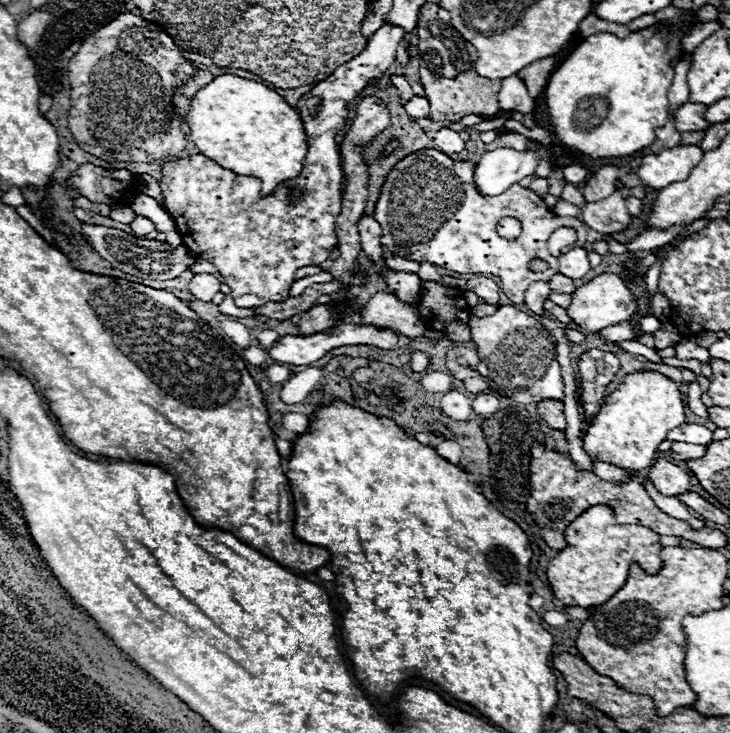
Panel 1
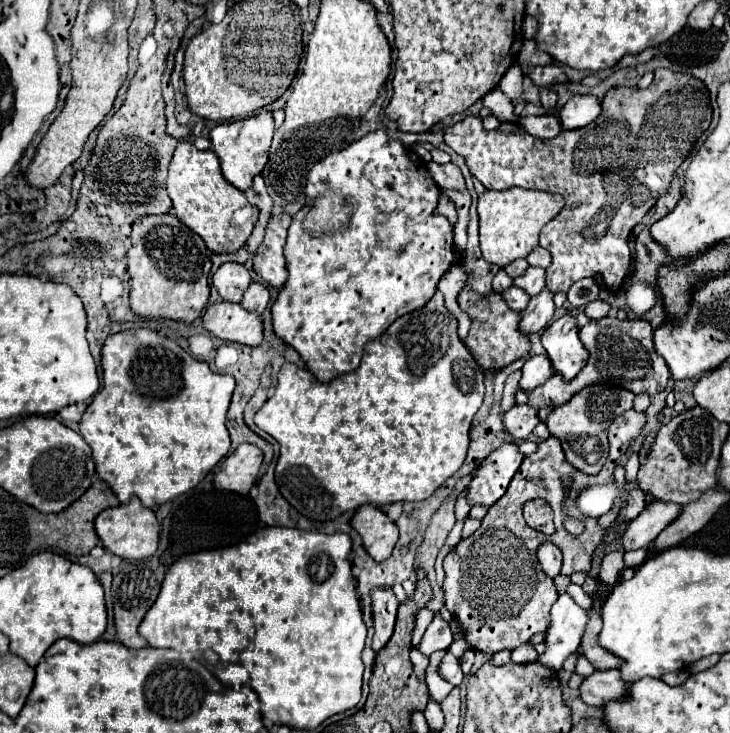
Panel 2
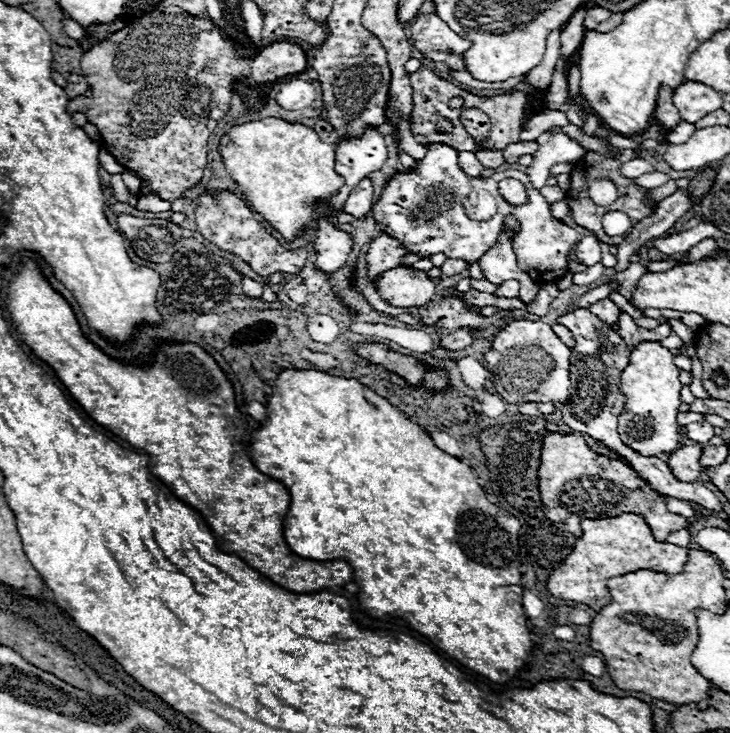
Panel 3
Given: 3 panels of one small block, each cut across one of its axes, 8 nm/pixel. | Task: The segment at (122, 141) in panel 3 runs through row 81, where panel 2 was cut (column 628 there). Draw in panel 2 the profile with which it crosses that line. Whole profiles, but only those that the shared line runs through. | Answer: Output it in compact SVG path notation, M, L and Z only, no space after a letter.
M656 68L654 80L648 88L616 86L608 90L602 100L602 114L592 124L576 130L562 130L554 140L534 138L524 132L518 122L500 122L496 130L484 130L480 116L468 116L446 130L444 142L466 160L470 172L488 190L520 186L564 196L564 210L548 222L540 234L540 246L552 254L552 264L546 270L546 288L550 292L566 294L574 282L596 274L604 278L610 292L618 292L632 268L632 254L628 248L632 228L640 224L656 200L668 192L674 172L688 158L696 140L708 130L708 126L710 94L704 82L668 68Z

